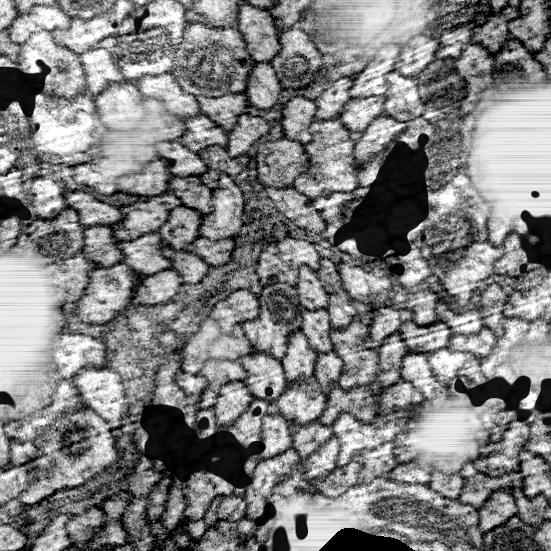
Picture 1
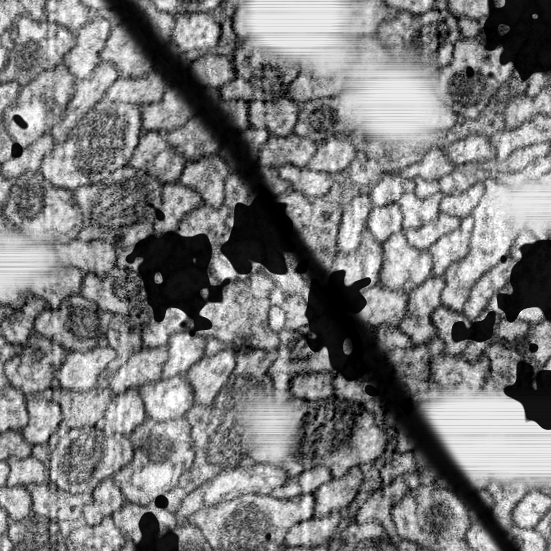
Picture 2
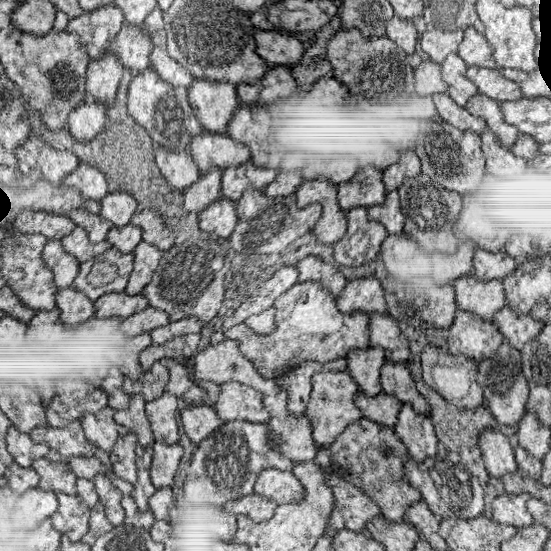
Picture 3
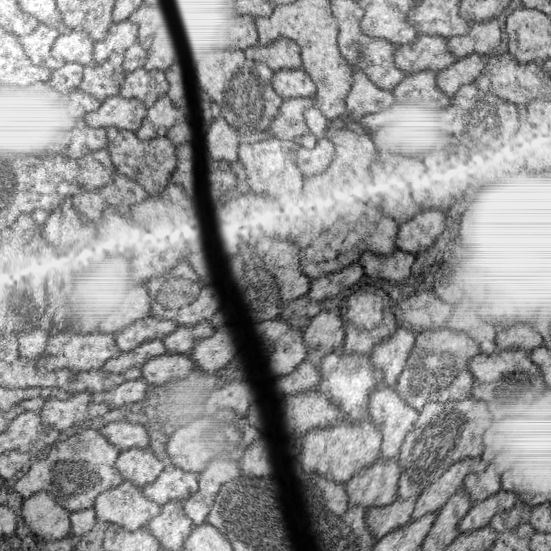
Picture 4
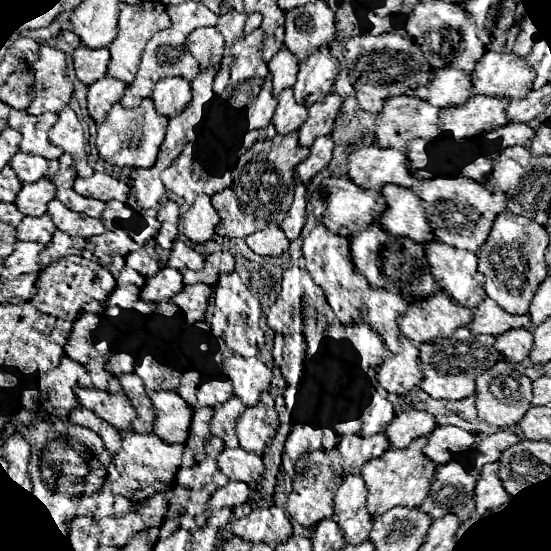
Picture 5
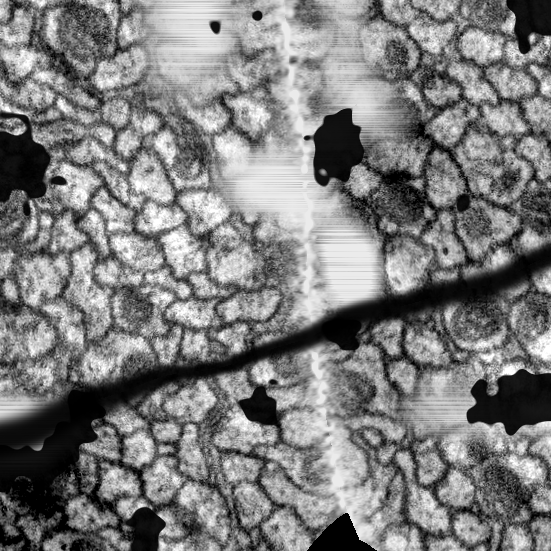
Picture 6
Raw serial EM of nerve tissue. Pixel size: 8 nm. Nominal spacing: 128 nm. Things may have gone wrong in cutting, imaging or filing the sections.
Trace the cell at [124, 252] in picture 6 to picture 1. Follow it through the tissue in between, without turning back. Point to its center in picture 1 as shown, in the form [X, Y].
[305, 402]

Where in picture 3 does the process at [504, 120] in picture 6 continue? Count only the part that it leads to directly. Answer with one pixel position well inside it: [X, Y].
[459, 117]

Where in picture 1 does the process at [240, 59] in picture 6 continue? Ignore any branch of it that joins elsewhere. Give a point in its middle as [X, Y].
[99, 246]

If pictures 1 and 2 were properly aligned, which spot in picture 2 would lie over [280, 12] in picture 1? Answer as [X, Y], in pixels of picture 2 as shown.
[65, 280]

